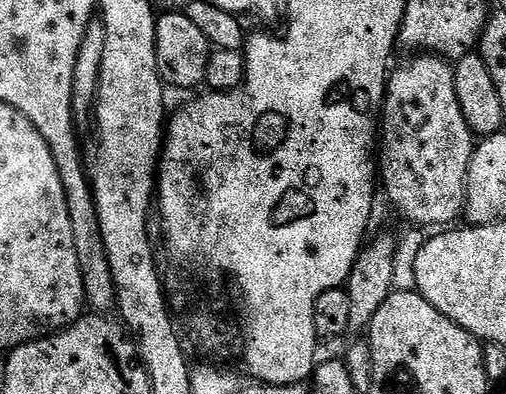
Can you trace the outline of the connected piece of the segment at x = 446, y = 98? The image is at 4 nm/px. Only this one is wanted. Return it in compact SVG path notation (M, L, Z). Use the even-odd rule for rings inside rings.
M433 53L412 59L415 60L398 71L396 68L387 79L385 102L379 112L379 183L385 186L385 195L393 202L394 209L403 218L410 219L413 222L410 224L445 229L456 224L453 222L462 218L465 209L465 178L475 136L463 117L463 109L459 109L452 64Z

